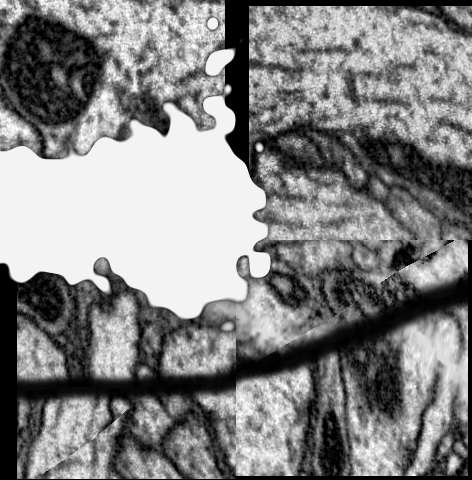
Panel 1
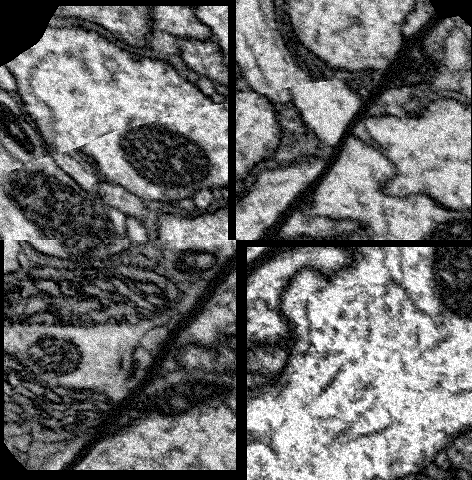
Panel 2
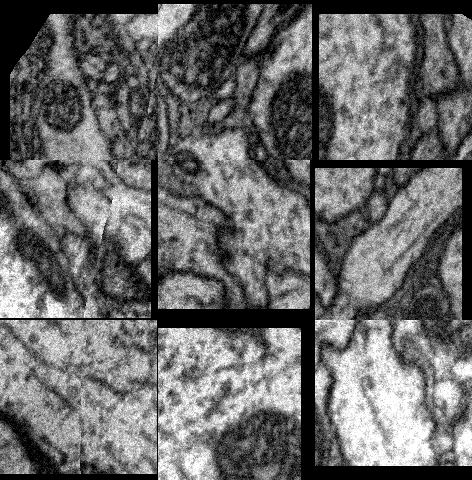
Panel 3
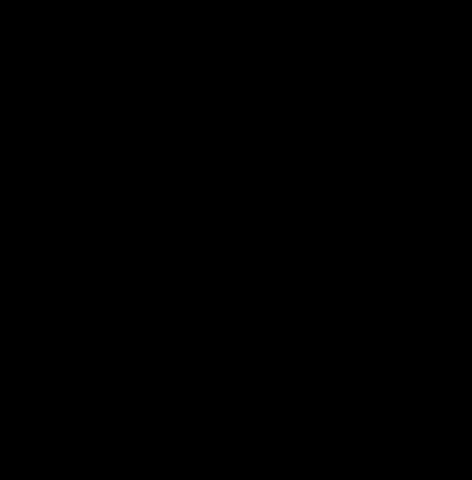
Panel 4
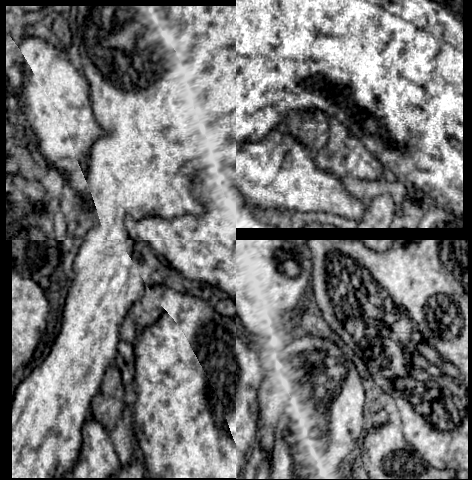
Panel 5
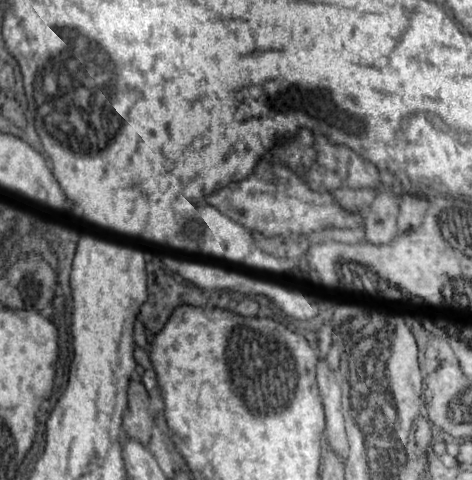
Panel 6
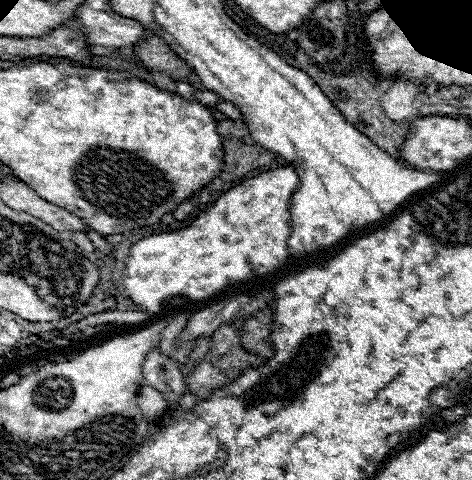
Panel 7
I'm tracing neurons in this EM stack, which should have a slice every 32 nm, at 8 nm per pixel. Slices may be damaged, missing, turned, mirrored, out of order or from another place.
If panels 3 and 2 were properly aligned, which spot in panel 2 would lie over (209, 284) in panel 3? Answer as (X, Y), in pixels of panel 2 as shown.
(300, 275)

